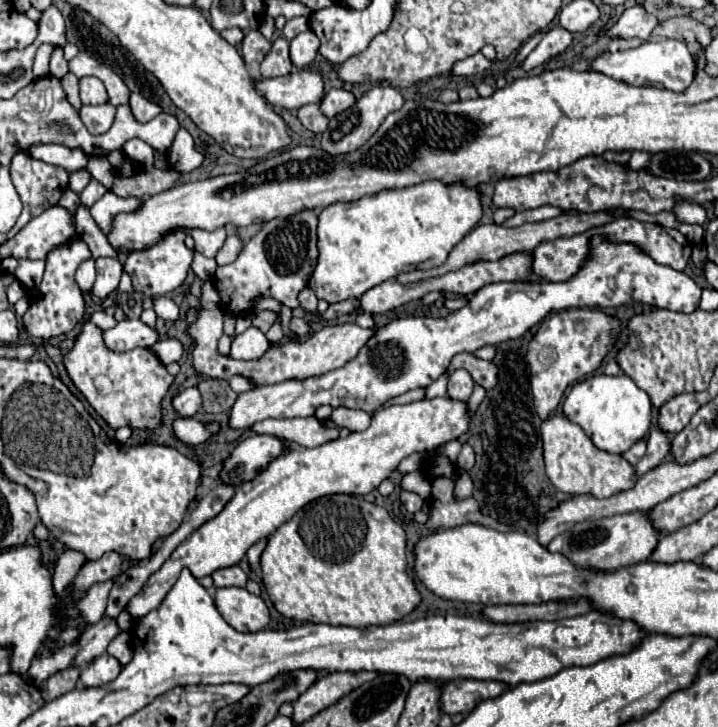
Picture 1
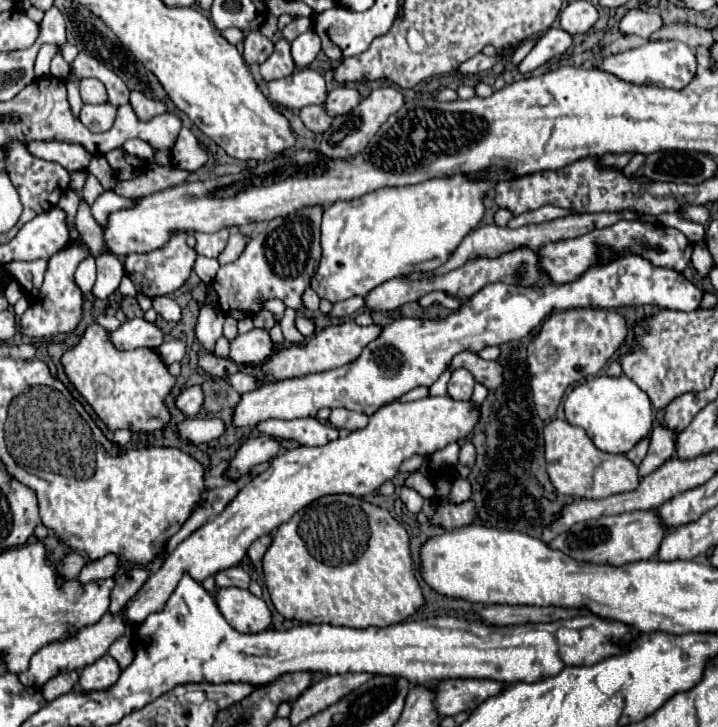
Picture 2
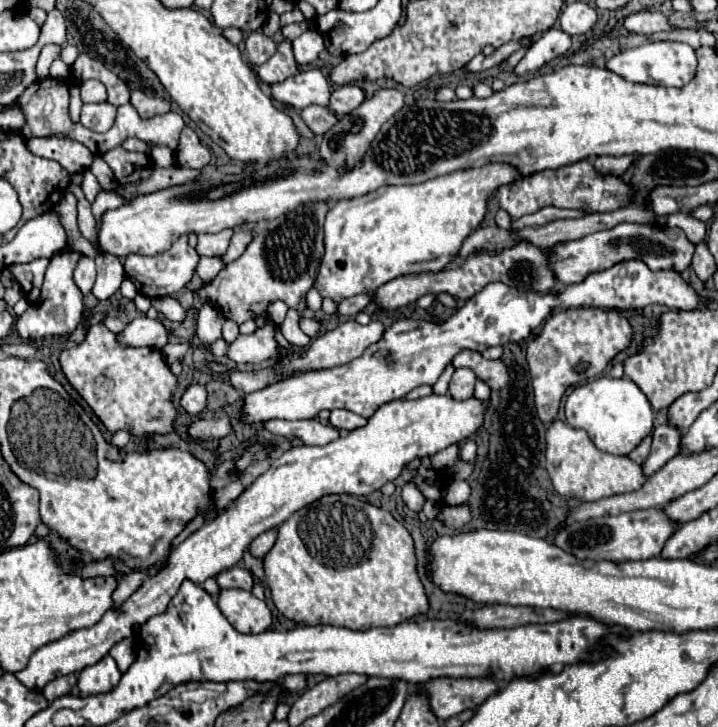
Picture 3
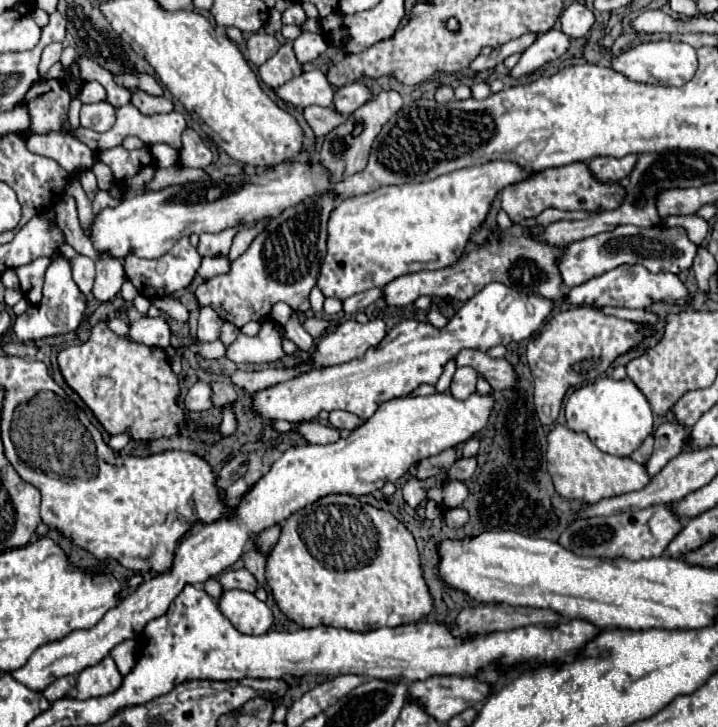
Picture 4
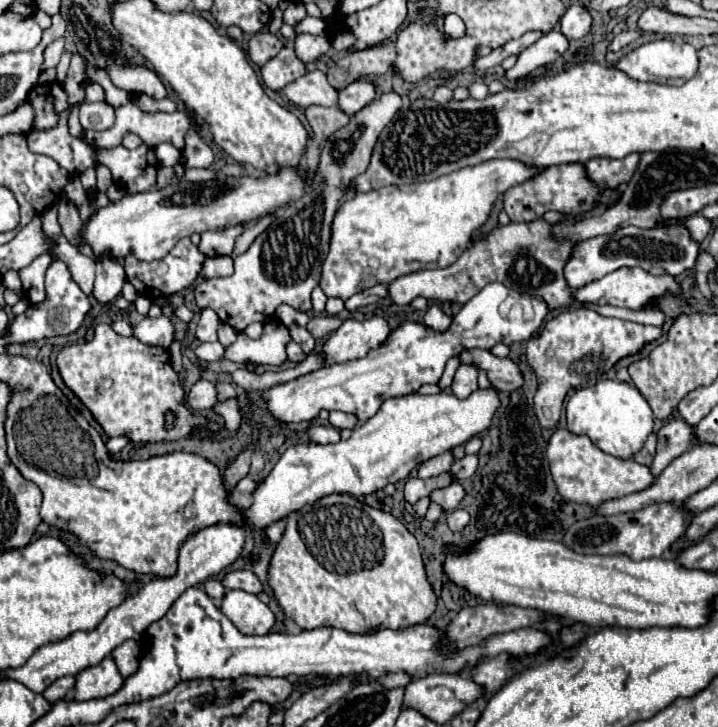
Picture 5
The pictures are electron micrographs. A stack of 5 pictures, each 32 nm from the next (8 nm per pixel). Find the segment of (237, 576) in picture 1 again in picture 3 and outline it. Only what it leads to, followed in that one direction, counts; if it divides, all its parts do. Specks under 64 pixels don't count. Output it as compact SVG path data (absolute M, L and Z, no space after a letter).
M230 568L224 570L216 576L216 582L220 588L242 588L242 590L252 590L252 574L246 568Z

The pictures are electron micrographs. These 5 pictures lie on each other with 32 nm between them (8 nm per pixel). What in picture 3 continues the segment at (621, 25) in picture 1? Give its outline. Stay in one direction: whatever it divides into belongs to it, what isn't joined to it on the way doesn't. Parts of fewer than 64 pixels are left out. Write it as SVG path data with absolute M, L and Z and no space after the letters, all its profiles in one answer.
M632 12L624 18L622 26L630 34L642 34L642 36L650 36L654 32L670 28L668 20L658 12Z

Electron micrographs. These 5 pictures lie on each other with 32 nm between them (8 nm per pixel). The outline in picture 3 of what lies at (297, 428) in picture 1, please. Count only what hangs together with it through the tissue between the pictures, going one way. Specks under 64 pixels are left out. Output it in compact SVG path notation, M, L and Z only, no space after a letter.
M310 418L310 420L268 420L262 424L264 430L276 434L276 436L294 436L298 440L302 440L308 446L324 446L330 440L338 438L338 430L334 426L324 426L318 420Z

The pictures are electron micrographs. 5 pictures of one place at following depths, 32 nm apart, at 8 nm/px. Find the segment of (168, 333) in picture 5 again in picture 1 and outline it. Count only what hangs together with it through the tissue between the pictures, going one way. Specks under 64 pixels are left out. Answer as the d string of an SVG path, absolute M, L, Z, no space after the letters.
M124 318L114 328L104 330L102 338L104 338L106 348L110 348L112 352L126 352L138 346L150 348L158 340L158 332L146 326L144 322L140 322L138 318L134 320Z

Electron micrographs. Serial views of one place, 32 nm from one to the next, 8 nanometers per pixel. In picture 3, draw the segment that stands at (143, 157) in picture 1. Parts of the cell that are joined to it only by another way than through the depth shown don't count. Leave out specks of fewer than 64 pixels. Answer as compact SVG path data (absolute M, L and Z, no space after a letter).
M128 138L128 140L122 144L122 148L126 148L128 152L142 152L142 154L150 156L150 144L146 144L146 142L138 140L138 138Z

